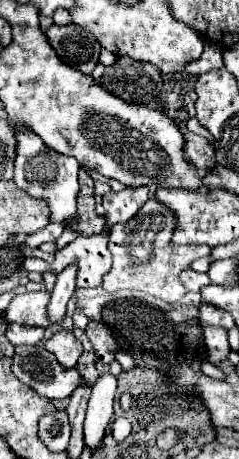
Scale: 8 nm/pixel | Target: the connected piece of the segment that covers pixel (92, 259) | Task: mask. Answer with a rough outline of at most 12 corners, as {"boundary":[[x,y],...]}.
{"boundary":[[108,235],[76,237],[52,263],[24,259],[26,271],[74,265],[78,287],[98,287],[112,267]]}

